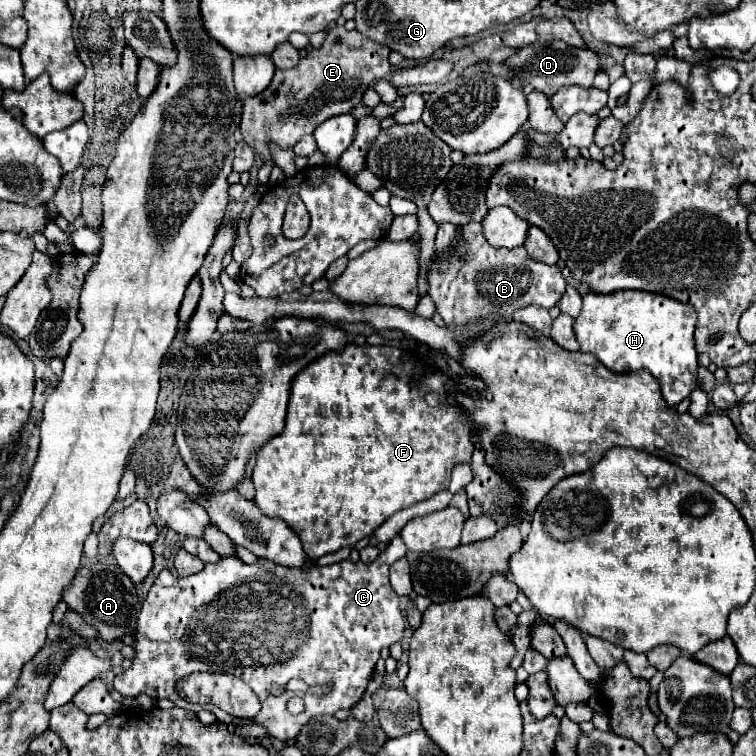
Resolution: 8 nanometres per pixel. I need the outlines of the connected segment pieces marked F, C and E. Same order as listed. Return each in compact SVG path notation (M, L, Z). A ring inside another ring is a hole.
M351 343L341 351L327 351L317 361L309 363L293 379L285 429L281 435L277 435L269 443L265 443L265 447L261 447L261 451L257 453L257 463L253 469L253 485L255 485L255 499L253 501L265 515L283 519L299 535L299 539L303 543L303 551L313 561L327 555L327 553L335 553L341 547L353 547L363 537L371 535L395 511L401 511L401 509L407 509L419 501L425 501L425 499L433 497L435 493L443 491L443 487L447 489L449 487L449 475L451 475L453 467L459 463L471 461L471 453L473 453L471 431L467 425L463 425L461 411L453 405L453 401L449 401L445 397L441 399L439 407L429 407L425 401L425 395L431 389L423 389L423 387L409 381L409 377L413 377L413 373L417 369L419 369L419 361L415 361L415 355L409 351L399 351L399 349L393 349L387 345L371 347L371 345L353 345Z
M397 535L371 565L345 559L325 567L311 567L305 573L301 569L275 565L267 559L259 559L255 565L247 565L237 557L225 557L215 565L207 563L201 573L189 577L173 577L167 569L163 569L149 589L137 619L133 633L135 657L131 661L131 669L115 675L113 689L123 697L137 697L139 693L147 693L153 699L171 699L177 707L197 713L203 707L185 701L175 691L177 681L185 679L193 671L229 673L249 683L261 699L263 707L253 723L267 727L275 739L295 739L299 729L309 719L319 715L335 715L339 709L351 709L367 689L379 659L379 651L403 639L405 621L399 609L399 595L393 593L389 585L389 567L397 559L405 557L405 551L407 547ZM291 679L303 679L307 685L331 685L331 691L305 697L305 711L291 715L285 709L289 693L275 699L267 695L269 685L287 685Z
M335 25L319 49L309 49L307 57L303 57L297 67L275 71L271 85L263 93L245 99L239 123L243 141L251 145L263 161L269 161L269 141L289 149L303 135L311 135L313 129L329 117L351 113L353 107L361 103L371 83L391 77L389 53L389 47L363 37L355 29L347 31Z

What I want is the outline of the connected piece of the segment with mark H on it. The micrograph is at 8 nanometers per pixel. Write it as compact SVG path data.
M617 291L617 293L587 293L583 297L583 309L575 319L577 341L581 351L593 353L607 369L617 373L647 369L661 385L663 397L669 407L675 407L697 387L697 351L693 343L697 313L691 305L679 303L671 297L649 291Z

